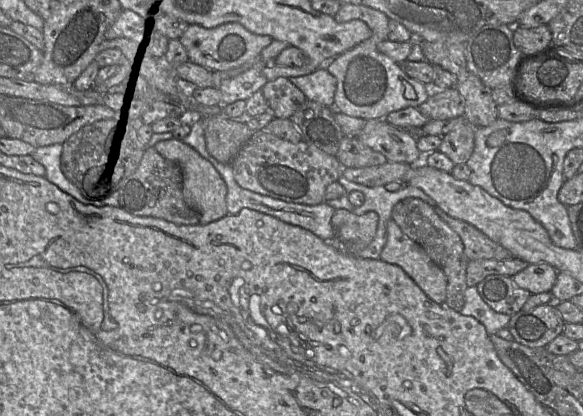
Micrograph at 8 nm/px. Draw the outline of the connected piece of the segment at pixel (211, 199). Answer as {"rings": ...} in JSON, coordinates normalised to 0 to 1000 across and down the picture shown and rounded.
{"rings":[[[292,334],[269,349],[269,365],[292,387],[300,389],[314,418],[314,474],[324,498],[333,502],[343,524],[341,538],[358,538],[391,514],[389,507],[389,447],[369,406],[369,401],[352,380],[348,380],[333,356],[302,334]]]}

